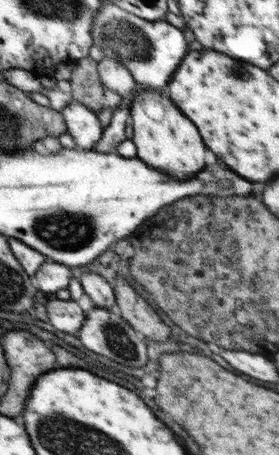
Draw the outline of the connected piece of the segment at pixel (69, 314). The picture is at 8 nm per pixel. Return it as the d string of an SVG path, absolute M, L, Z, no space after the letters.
M47 300L45 303L48 323L64 333L70 333L78 337L78 328L83 322L83 312L73 300Z

